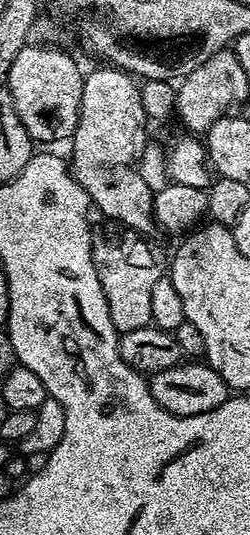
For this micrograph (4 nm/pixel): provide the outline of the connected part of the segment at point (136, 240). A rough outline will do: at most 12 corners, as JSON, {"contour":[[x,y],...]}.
{"contour":[[121,226],[93,234],[110,321],[151,324],[150,297],[166,255]]}

